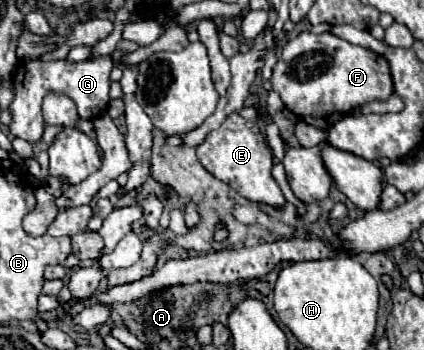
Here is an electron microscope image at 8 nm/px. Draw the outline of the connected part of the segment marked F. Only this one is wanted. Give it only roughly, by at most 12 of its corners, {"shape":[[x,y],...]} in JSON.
{"shape":[[332,33],[288,41],[286,109],[330,129],[394,93],[388,61]]}

